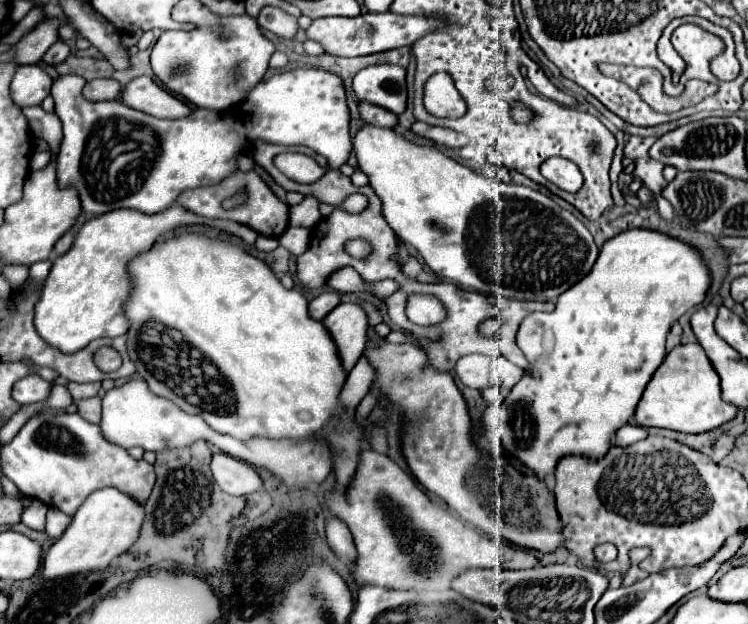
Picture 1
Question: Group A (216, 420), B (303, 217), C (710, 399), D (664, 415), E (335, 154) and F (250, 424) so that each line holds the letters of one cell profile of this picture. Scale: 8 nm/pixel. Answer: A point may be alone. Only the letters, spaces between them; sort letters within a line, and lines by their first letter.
A F
B
C D
E

